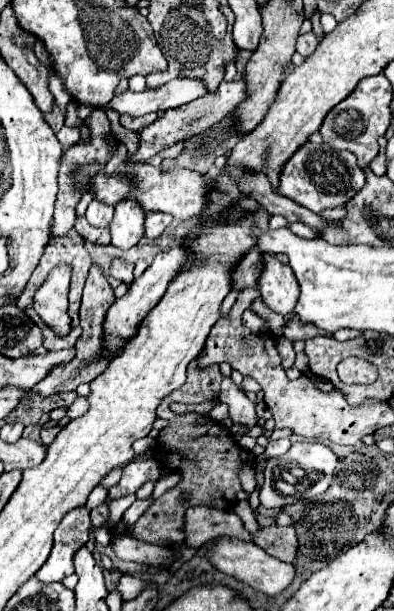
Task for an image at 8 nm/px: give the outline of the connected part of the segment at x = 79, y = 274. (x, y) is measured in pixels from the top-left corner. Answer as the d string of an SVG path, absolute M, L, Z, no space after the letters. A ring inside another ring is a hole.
M72 227L68 233L64 233L64 235L54 235L54 231L50 231L50 243L48 243L48 247L46 247L46 251L44 251L44 255L42 255L42 259L40 259L40 263L38 263L38 267L36 267L36 271L32 273L32 277L30 277L30 281L28 281L28 285L26 285L26 289L24 289L24 293L18 297L18 301L16 301L16 307L20 309L20 311L24 311L34 323L38 323L38 327L42 327L42 321L38 319L38 313L34 311L34 307L32 307L32 297L34 297L34 291L42 285L42 281L46 279L46 275L54 269L54 265L58 265L60 261L68 261L70 265L72 265L72 278L71 285L69 289L69 317L72 317L72 331L66 335L66 337L62 337L62 339L58 339L58 335L54 335L54 331L50 331L48 327L44 329L44 333L42 333L42 345L48 349L48 351L58 351L58 349L66 349L66 347L74 347L74 343L76 343L76 339L80 337L82 334L82 329L80 327L79 320L79 309L82 300L82 292L86 282L86 273L88 273L88 269L90 269L90 263L92 263L92 259L90 259L90 255L88 255L88 251L86 251L86 247L84 247L84 239L78 235L78 231Z

